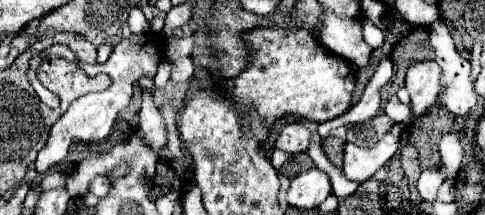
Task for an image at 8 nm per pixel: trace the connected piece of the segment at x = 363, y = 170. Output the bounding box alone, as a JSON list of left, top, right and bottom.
[343,134,399,182]

